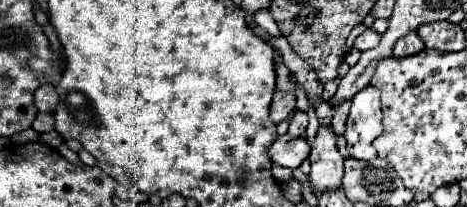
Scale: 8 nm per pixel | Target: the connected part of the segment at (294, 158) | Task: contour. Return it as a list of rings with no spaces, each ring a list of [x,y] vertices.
[[[284,134],[284,136],[278,136],[266,152],[274,164],[286,166],[286,168],[298,168],[300,162],[308,156],[310,146],[306,144],[304,138],[292,138]]]

